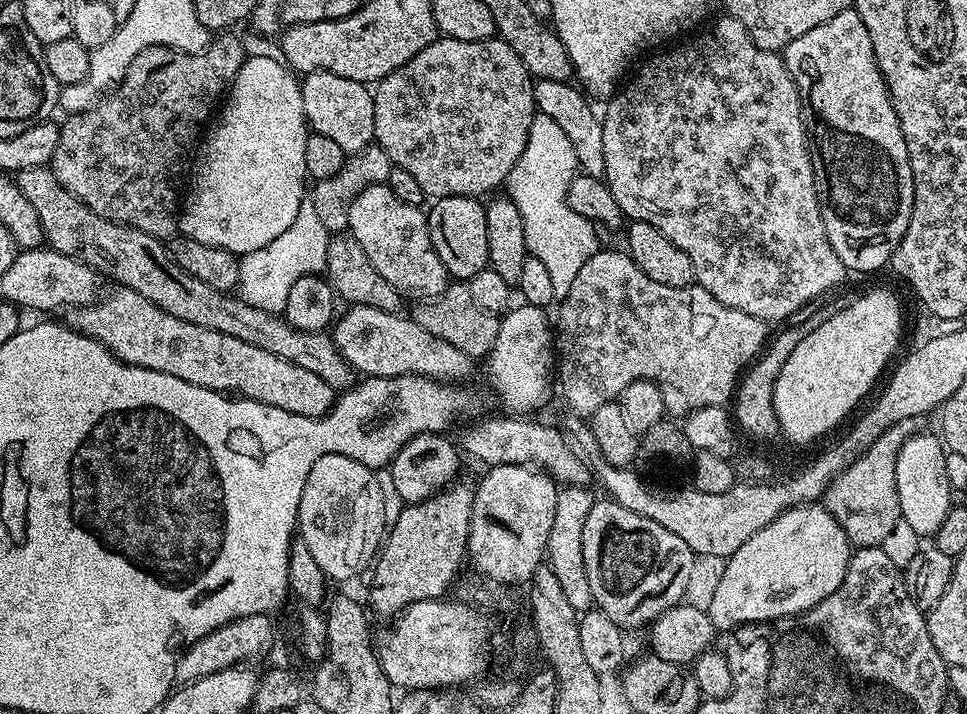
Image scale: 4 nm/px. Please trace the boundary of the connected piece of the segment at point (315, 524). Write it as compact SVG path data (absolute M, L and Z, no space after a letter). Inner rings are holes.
M326 454L318 458L306 478L306 486L302 486L302 502L298 506L296 518L299 539L306 542L314 562L318 562L329 581L341 582L358 575L375 561L386 535L382 518L382 490L378 490L376 472L353 456Z

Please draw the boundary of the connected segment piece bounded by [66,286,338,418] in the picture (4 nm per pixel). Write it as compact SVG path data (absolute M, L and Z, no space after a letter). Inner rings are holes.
M119 286L113 289L113 292L105 291L96 303L69 311L66 323L69 328L109 348L122 363L158 370L162 374L174 374L174 378L182 378L182 382L190 382L190 386L202 386L215 392L235 394L245 400L257 400L259 404L278 406L278 410L286 410L290 414L319 418L328 415L335 405L337 389L326 386L326 382L322 382L322 378L318 378L318 374L313 374L311 370L294 366L294 362L286 362L286 358L270 354L270 350L262 350L262 346L250 346L250 342L242 342L242 338L230 338L230 334L218 334L218 330L206 330L206 326L182 322L182 318L174 318L174 314L158 310L154 302L146 302L146 298L134 290Z

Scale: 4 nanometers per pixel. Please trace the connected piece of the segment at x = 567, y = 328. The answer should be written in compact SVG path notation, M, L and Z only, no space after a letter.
M596 251L590 258L590 262L586 262L586 266L582 266L582 270L578 270L578 274L574 277L574 282L570 282L570 290L559 301L560 309L557 310L556 316L554 312L554 356L558 361L560 392L564 395L564 400L568 403L569 410L576 416L590 418L594 414L594 410L598 410L598 406L613 403L619 397L620 392L626 390L626 386L630 386L632 380L654 381L662 390L662 402L666 402L668 412L676 418L683 418L688 413L698 410L702 406L710 406L711 404L727 405L733 399L742 373L760 355L765 347L766 341L770 336L770 331L768 332L769 325L750 314L742 314L742 310L734 310L730 306L722 306L722 302L718 302L718 298L714 298L702 287L679 288L678 286L662 286L662 282L654 282L654 278L646 278L646 274L642 274L642 270L638 270L638 266L630 259L627 251L604 251Z

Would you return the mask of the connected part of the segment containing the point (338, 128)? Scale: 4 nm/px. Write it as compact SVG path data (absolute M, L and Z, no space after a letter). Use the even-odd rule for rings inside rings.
M309 72L300 80L300 93L302 94L302 110L312 132L322 134L322 138L331 138L337 146L342 146L346 154L361 152L375 141L374 134L374 102L373 93L369 85L359 84L350 78L342 78L342 74L329 72Z

